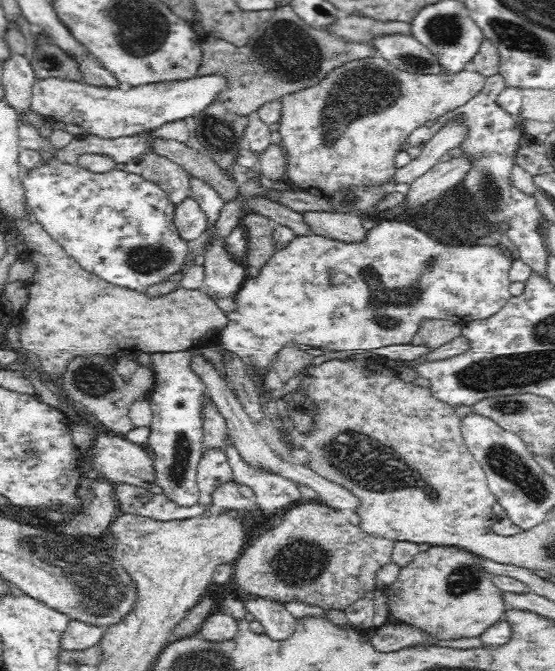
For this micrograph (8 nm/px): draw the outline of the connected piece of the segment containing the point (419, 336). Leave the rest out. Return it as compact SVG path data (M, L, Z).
M427 320L418 329L412 339L414 346L426 346L437 349L439 346L458 338L462 333L461 325L449 320Z

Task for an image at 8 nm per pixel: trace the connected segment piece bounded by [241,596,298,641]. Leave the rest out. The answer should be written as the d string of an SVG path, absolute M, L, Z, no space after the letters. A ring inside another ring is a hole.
M262 596L243 598L246 610L265 628L265 633L274 641L287 639L297 627L296 617L276 600L266 600Z

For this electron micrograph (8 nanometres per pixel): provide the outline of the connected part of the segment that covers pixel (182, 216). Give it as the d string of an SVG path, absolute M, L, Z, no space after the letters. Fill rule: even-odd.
M185 198L175 206L174 218L179 235L186 241L196 240L204 234L210 224L206 213L199 202L193 198Z

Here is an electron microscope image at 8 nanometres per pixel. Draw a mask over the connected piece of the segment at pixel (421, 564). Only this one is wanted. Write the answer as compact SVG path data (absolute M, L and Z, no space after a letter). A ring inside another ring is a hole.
M428 546L405 566L398 579L383 588L393 621L412 625L434 640L479 637L502 618L505 610L493 575L482 568L478 556L460 547Z

